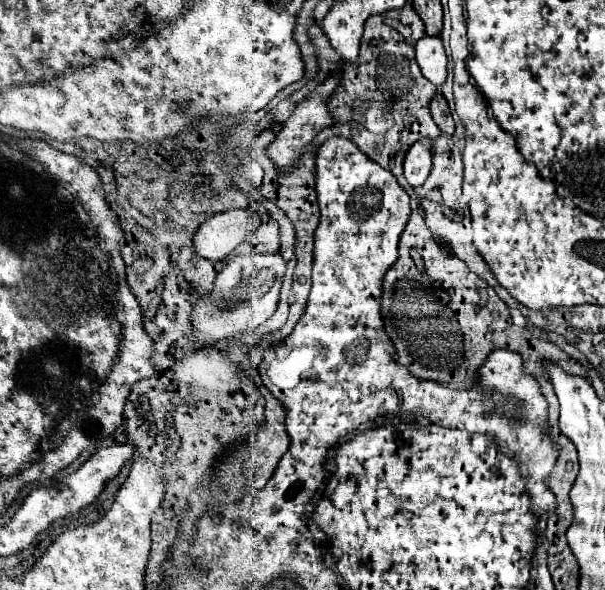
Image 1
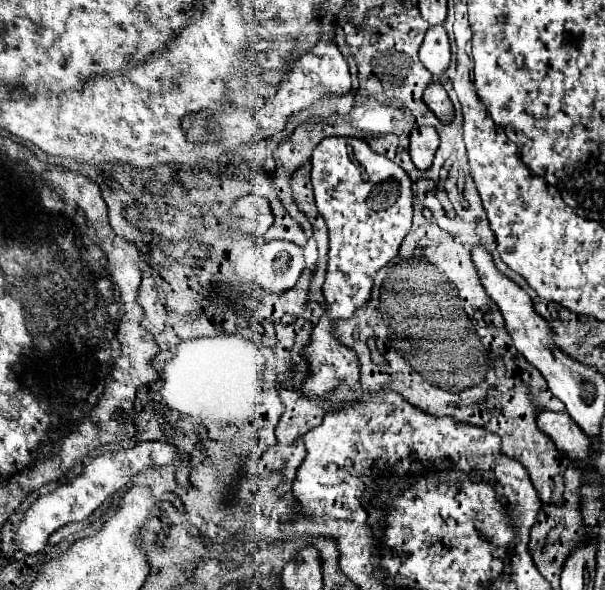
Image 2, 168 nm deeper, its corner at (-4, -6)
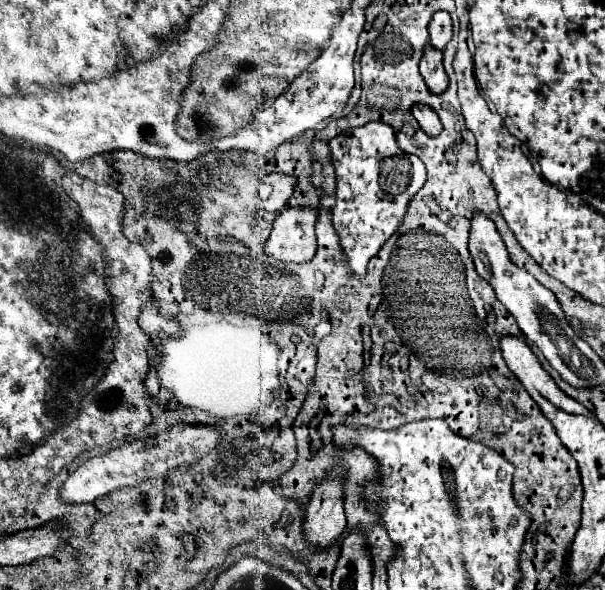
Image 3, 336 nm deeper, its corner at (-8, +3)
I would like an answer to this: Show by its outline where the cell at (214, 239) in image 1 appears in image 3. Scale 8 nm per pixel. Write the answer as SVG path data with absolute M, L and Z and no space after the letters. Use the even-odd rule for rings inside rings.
M267 174L261 178L259 196L262 208L269 212L281 212L287 204L287 200L293 196L293 190L297 186L295 176L287 174Z

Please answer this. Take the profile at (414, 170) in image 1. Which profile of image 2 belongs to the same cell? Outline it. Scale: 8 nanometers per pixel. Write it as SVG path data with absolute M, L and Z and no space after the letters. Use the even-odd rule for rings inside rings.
M419 127L411 133L411 161L419 171L427 171L433 165L433 157L439 145L437 131L433 127Z

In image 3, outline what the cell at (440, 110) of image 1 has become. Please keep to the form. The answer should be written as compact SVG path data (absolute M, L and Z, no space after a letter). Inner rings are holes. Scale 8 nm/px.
M427 44L419 68L421 68L421 76L431 92L441 94L447 88L449 78L443 70L443 52L439 48L433 48L431 44Z

